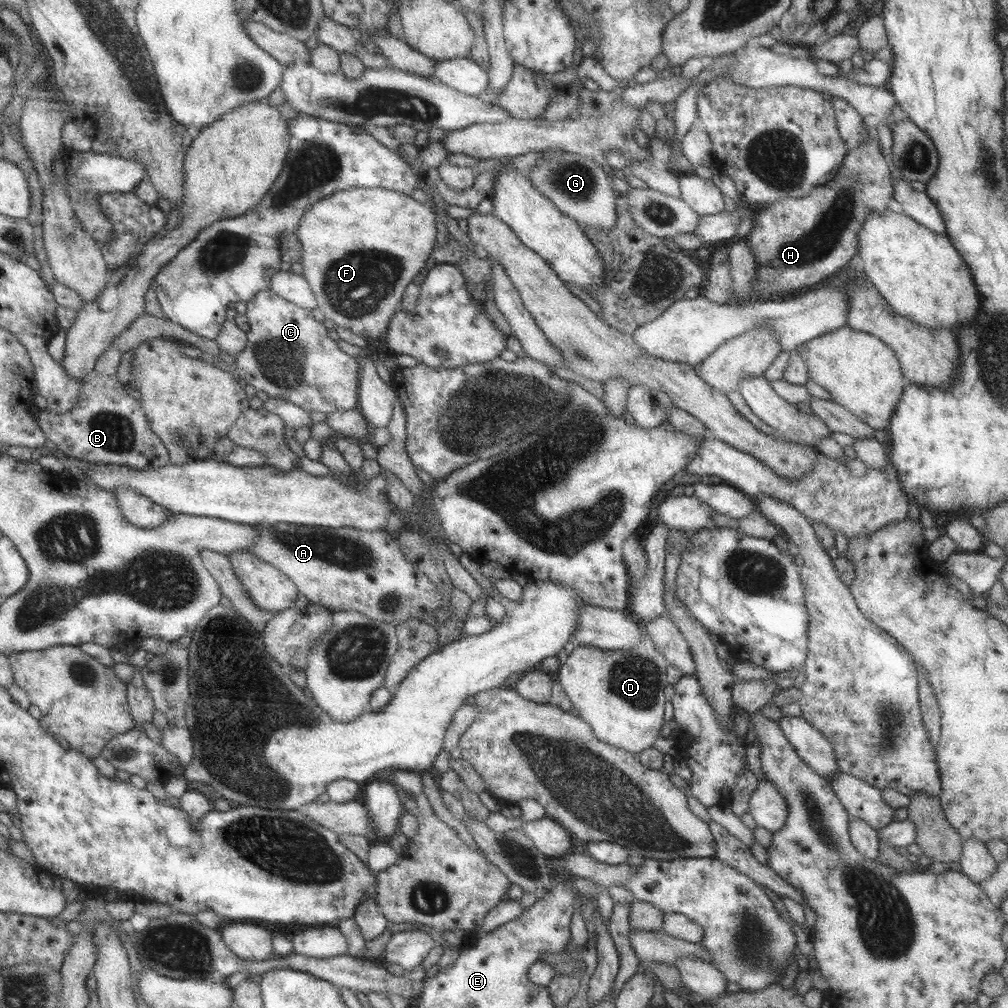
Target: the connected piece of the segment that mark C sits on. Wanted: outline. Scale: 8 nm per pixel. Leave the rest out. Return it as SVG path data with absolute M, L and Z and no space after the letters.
M270 289L261 290L261 292L257 292L255 296L251 296L251 298L247 300L246 307L247 311L245 312L245 315L249 323L249 330L246 332L246 345L245 348L241 349L241 352L233 356L234 364L229 366L231 371L233 371L240 379L247 382L247 384L251 384L255 391L261 390L261 392L266 392L268 398L282 398L295 406L301 407L308 413L311 411L321 412L321 414L325 414L327 416L327 414L331 414L334 410L353 410L354 408L358 408L358 384L360 383L359 361L339 349L337 341L331 340L331 338L327 336L327 331L325 330L323 323L315 320L309 310L299 308L299 306L291 304L287 300L283 300L283 298L274 294Z

